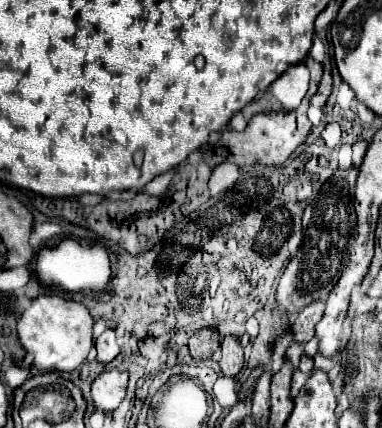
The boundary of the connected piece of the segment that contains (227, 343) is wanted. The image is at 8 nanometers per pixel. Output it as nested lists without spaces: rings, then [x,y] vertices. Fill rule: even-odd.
[[[228,335],[220,342],[221,359],[219,361],[220,371],[226,377],[234,377],[244,367],[244,349],[238,341],[238,337]]]

